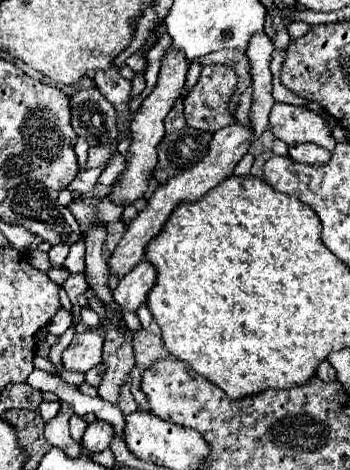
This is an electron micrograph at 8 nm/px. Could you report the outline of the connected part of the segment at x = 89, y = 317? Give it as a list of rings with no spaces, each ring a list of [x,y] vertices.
[[[81,309],[81,317],[83,317],[83,325],[87,329],[95,329],[95,327],[101,325],[101,319],[93,309]]]

